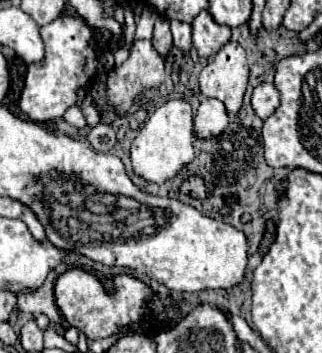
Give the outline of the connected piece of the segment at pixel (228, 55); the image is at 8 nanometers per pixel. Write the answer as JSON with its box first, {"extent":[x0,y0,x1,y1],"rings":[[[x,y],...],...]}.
{"extent":[201,42,249,116],"rings":[[[227,42],[215,56],[209,58],[209,64],[201,70],[201,94],[221,100],[227,112],[233,116],[241,108],[243,94],[247,90],[247,78],[249,66],[243,46],[237,42]]]}

